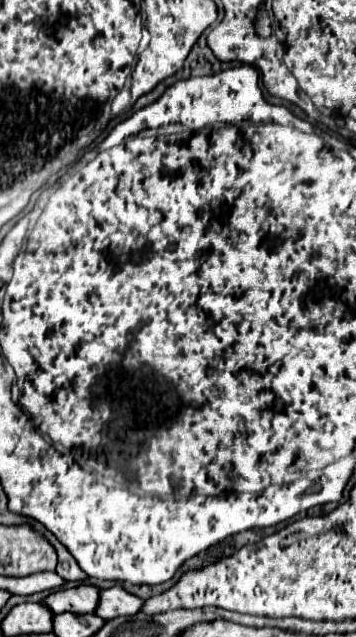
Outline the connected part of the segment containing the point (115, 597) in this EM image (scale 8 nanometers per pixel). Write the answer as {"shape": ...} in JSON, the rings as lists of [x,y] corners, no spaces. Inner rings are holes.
{"shape":[[[114,586],[100,592],[100,602],[96,614],[104,620],[112,620],[118,616],[134,616],[140,612],[144,600],[126,592],[122,586]]]}

